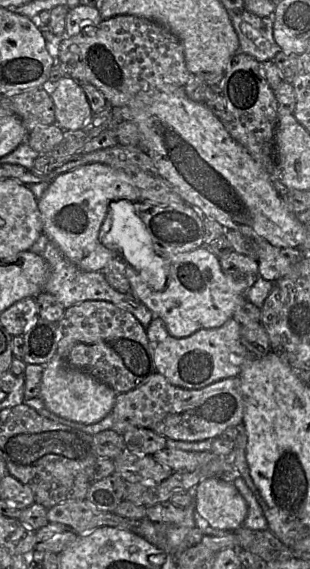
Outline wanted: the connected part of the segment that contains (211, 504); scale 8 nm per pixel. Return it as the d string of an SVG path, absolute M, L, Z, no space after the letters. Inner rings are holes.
M209 478L194 488L197 527L236 531L243 526L248 506L231 482Z

